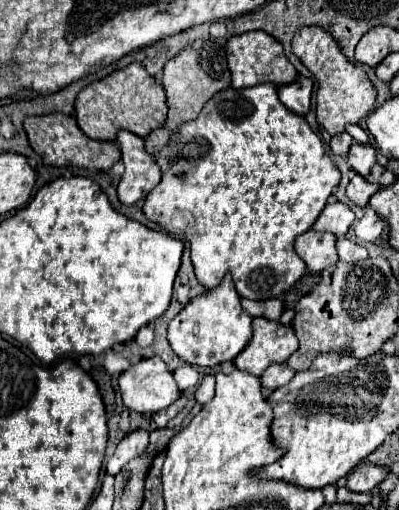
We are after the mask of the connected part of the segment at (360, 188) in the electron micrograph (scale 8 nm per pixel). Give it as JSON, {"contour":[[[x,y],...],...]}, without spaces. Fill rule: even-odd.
{"contour":[[[356,174],[356,176],[350,180],[350,184],[348,184],[348,188],[346,188],[346,194],[348,194],[348,198],[350,198],[354,204],[366,206],[368,200],[370,200],[378,190],[380,190],[378,184],[372,184],[372,182],[368,182],[364,176]]]}

